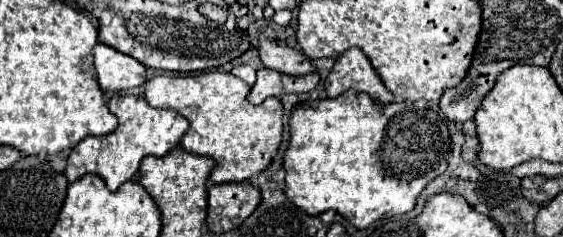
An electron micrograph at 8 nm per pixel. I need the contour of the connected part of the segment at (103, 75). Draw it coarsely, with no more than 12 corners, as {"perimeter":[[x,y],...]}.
{"perimeter":[[103,43],[93,55],[101,91],[145,83],[137,59]]}

